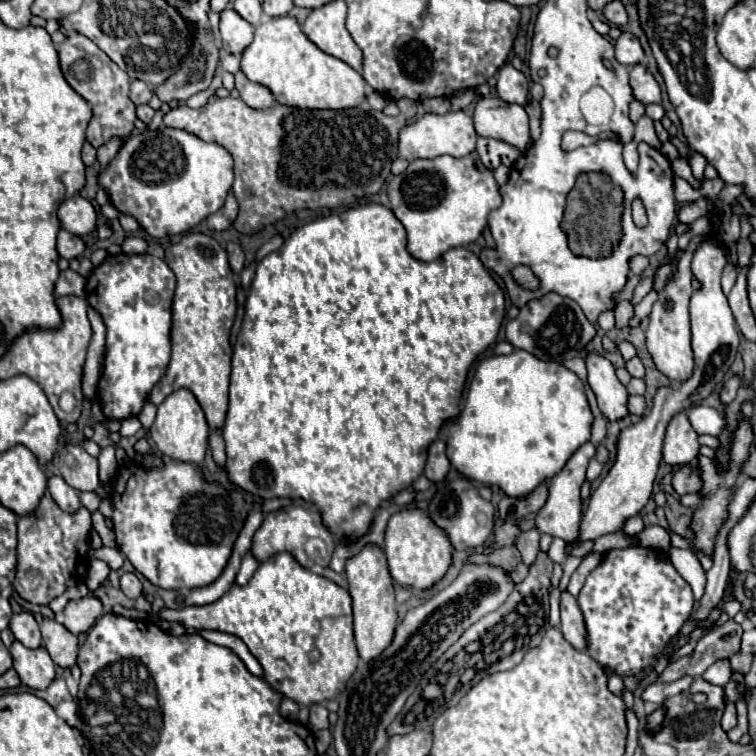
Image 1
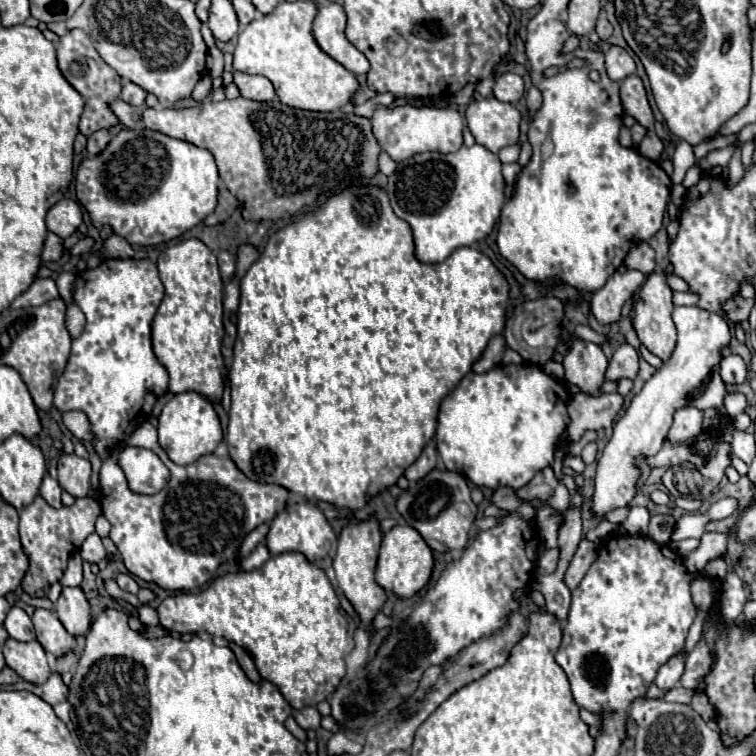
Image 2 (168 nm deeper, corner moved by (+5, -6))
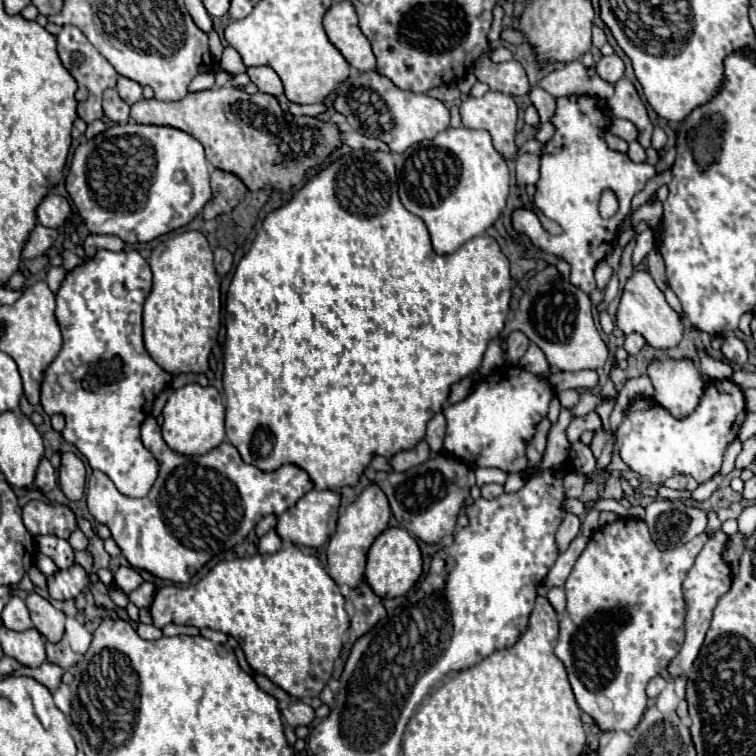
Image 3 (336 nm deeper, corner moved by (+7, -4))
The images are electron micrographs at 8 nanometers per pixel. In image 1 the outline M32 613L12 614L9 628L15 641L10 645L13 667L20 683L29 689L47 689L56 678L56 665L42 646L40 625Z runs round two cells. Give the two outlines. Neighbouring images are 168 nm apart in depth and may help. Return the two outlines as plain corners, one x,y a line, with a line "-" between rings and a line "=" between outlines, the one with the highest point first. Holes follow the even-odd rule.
19,612
12,614
12,619
9,622
9,628
16,640
23,643
28,649
38,649
42,647
42,633
40,625
35,621
32,613
=
15,640
10,645
9,651
13,661
12,669
15,669
20,683
29,689
47,689
56,679
55,662
51,660
45,647
28,649
19,640

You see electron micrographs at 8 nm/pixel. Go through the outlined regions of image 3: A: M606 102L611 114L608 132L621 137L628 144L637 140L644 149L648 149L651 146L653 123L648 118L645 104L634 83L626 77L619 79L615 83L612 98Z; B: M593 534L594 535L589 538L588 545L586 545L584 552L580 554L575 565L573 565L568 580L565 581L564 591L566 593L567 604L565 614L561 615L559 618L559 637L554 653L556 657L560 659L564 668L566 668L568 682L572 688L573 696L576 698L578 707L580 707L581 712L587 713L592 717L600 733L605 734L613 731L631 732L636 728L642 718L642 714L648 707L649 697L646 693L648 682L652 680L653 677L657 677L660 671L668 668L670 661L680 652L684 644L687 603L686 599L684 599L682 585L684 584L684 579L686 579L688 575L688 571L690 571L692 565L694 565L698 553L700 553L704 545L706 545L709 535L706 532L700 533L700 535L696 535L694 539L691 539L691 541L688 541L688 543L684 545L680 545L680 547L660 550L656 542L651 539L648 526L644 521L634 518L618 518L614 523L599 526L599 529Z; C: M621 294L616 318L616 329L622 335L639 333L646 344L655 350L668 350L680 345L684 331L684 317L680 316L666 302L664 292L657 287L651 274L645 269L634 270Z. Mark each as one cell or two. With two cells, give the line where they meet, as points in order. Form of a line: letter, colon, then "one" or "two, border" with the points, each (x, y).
A: two, border (611, 118), (619, 117), (629, 120), (637, 128), (637, 139)
B: one
C: one

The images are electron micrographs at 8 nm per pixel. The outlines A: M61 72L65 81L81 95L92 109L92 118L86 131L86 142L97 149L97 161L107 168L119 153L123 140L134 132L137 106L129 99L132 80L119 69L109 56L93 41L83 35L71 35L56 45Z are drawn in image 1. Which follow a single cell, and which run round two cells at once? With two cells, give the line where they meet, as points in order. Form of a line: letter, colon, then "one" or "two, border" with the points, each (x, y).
A: two, border (124, 139), (114, 136), (97, 149)

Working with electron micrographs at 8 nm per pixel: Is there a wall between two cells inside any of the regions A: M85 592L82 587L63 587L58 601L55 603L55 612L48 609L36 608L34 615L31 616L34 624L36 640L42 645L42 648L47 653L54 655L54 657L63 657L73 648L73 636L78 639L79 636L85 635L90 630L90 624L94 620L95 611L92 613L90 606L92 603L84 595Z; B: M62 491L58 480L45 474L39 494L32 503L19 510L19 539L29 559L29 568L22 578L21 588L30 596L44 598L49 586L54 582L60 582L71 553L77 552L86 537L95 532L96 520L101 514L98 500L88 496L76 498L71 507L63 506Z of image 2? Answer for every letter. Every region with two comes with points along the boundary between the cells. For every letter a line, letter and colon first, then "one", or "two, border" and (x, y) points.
A: two, border (55, 612), (61, 624), (72, 636)
B: two, border (39, 493), (51, 506), (55, 508), (63, 506)

